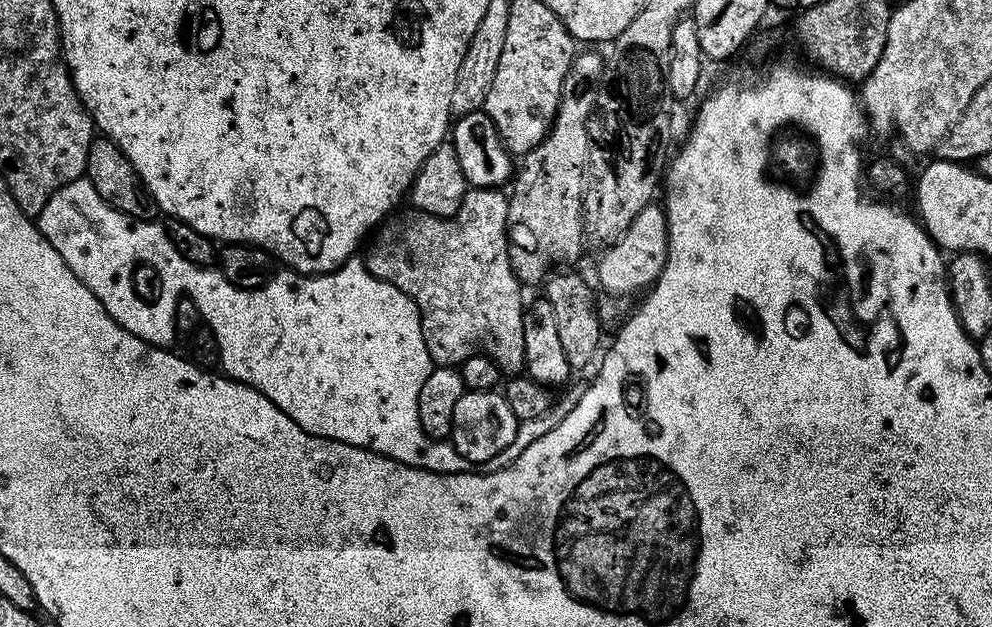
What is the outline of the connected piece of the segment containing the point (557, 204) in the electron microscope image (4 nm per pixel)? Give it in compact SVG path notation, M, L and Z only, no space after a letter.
M584 50L577 51L576 57L572 59L572 65L566 74L566 82L564 83L564 89L560 95L560 105L556 111L555 118L552 120L552 129L548 131L548 135L544 137L544 140L537 146L537 148L529 150L529 152L527 152L527 154L525 154L519 161L518 171L515 173L514 179L510 184L512 192L510 191L510 195L508 196L508 253L510 254L510 262L512 263L514 274L519 278L521 285L524 286L536 283L536 285L539 285L541 281L553 271L553 269L560 266L555 266L555 264L560 264L563 260L578 259L580 251L583 250L584 244L586 245L586 233L584 230L584 185L586 183L586 173L588 170L588 153L591 152L594 147L594 141L588 137L588 123L591 122L592 116L594 120L596 95L600 89L600 79L604 77L604 66L606 63L605 57L603 55L600 57L599 54L596 53L596 50L588 51L592 52L584 52Z

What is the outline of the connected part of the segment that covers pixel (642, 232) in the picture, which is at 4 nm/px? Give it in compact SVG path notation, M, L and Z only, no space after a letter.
M659 203L648 205L634 218L629 228L612 244L603 249L596 276L611 296L628 296L641 288L647 289L655 284L664 269L668 257L668 221L664 218L664 209Z

